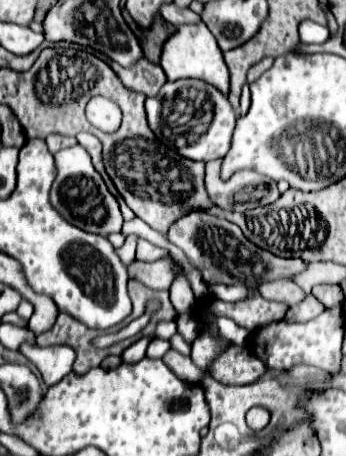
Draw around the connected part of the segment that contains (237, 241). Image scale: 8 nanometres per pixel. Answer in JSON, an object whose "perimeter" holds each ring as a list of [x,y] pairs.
{"perimeter":[[[192,211],[170,225],[166,231],[166,239],[180,247],[190,263],[202,273],[202,279],[208,285],[260,285],[278,279],[292,279],[298,273],[306,271],[308,263],[302,259],[284,259],[276,257],[270,251],[264,251],[250,243],[238,225],[232,221],[214,217],[206,211]]]}

